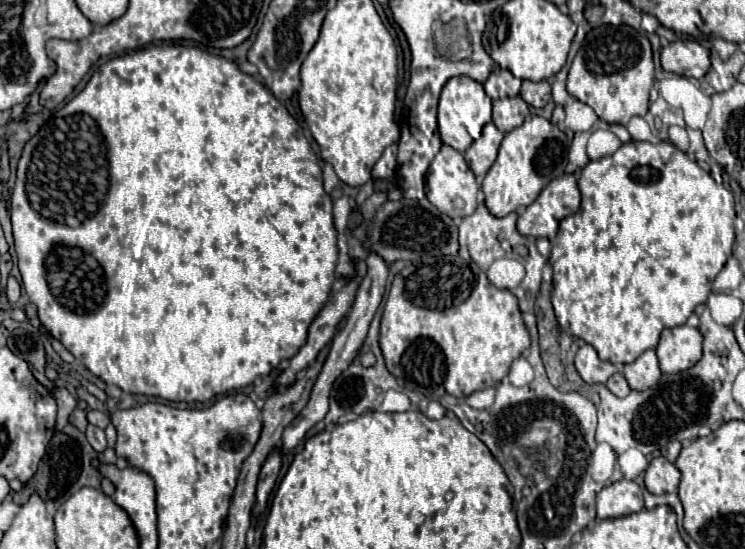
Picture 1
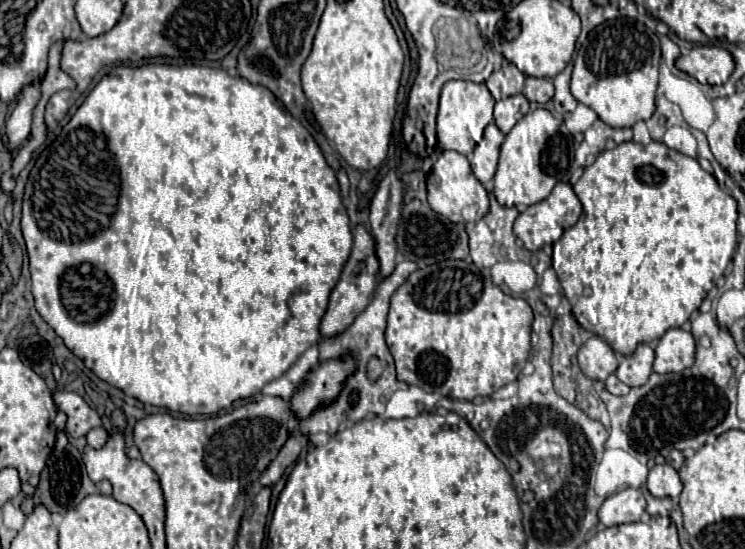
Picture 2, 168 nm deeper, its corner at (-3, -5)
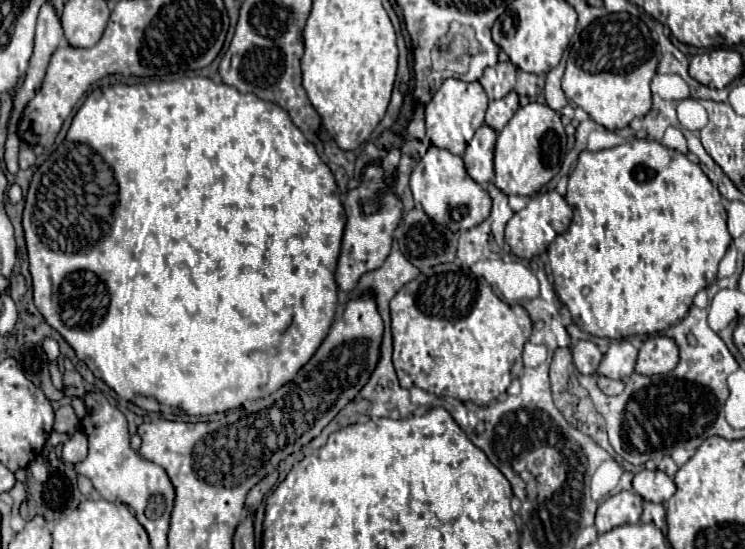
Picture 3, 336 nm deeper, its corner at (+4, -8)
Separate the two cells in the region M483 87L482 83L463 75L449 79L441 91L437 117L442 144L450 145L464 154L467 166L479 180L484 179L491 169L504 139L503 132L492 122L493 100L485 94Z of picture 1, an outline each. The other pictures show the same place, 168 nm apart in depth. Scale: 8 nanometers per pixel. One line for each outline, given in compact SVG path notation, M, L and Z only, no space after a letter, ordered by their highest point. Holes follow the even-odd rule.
M455 76L445 83L438 102L437 126L442 144L450 145L460 153L480 138L483 126L492 122L492 103L485 93L482 83L470 77Z
M493 122L485 124L480 138L469 146L464 152L464 158L467 166L470 167L476 178L481 180L491 169L497 154L501 141L504 139L502 131L497 129Z

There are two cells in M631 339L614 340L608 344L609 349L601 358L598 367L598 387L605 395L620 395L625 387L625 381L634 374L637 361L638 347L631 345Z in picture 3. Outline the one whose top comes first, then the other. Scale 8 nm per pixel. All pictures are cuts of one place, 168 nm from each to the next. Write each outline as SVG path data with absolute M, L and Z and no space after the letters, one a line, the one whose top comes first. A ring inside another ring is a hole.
M631 339L614 340L608 344L609 349L599 363L598 376L626 381L634 374L638 347L633 347L629 342L632 342Z
M598 376L598 387L605 393L605 395L620 395L625 387L625 381Z

